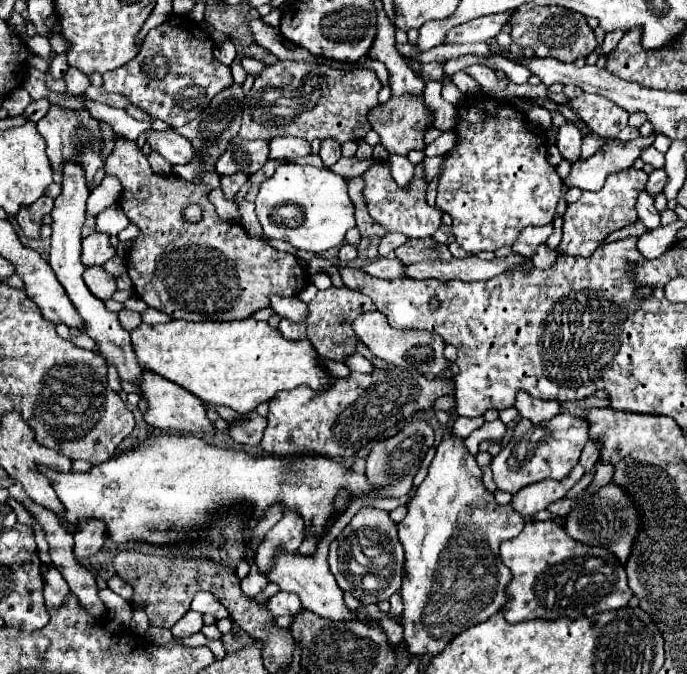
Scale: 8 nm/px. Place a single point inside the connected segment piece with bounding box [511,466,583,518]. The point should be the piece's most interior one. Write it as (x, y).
(529, 500)

